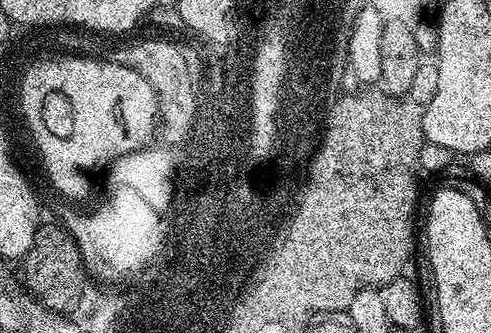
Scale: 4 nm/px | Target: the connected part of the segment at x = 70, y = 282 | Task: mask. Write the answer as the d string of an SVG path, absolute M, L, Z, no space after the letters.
M41 224L34 235L34 243L30 243L30 251L22 259L22 265L31 296L50 312L68 315L73 312L71 309L79 307L80 300L84 297L86 272L74 239L61 224Z

